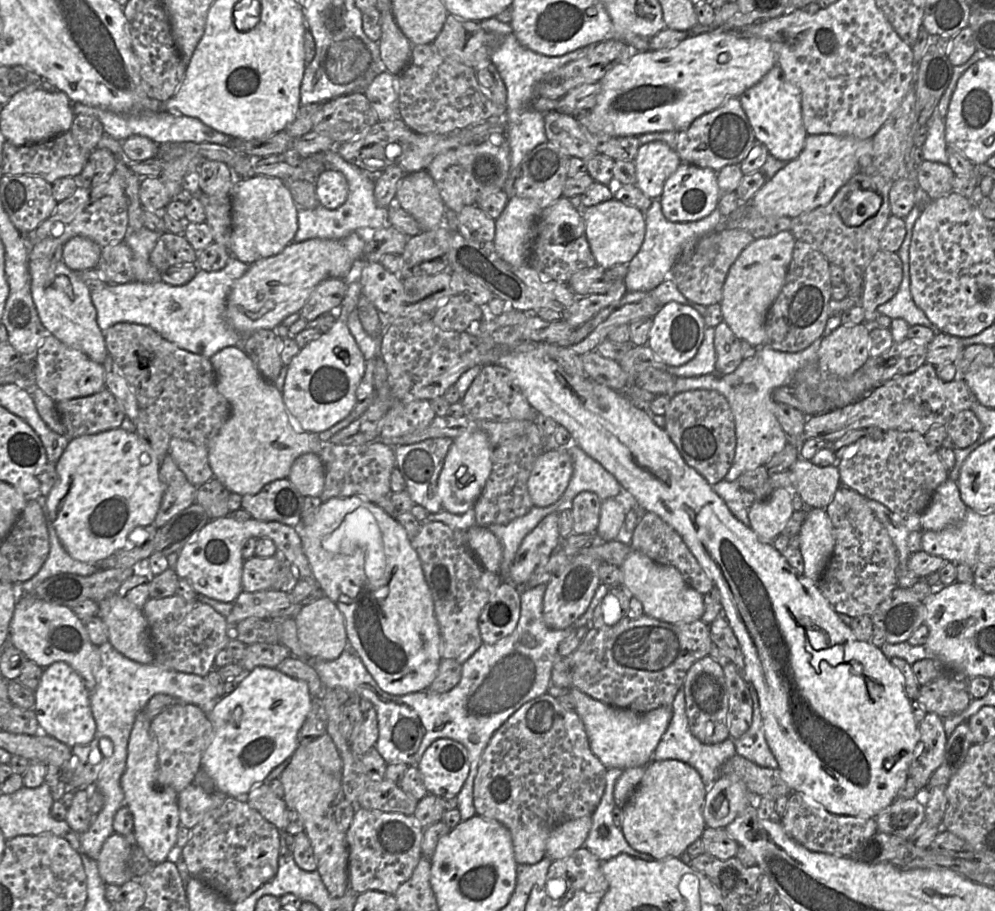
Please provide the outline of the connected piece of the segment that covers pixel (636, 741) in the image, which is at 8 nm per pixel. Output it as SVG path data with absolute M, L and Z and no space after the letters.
M577 688L569 689L575 701L575 712L582 721L591 751L608 768L621 770L646 767L672 718L671 706L663 706L647 713L610 706L584 694Z

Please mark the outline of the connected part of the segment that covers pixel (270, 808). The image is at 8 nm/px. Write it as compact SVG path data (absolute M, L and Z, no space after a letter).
M267 783L252 787L247 794L248 805L258 811L262 817L278 830L285 830L287 809L283 799L275 796Z

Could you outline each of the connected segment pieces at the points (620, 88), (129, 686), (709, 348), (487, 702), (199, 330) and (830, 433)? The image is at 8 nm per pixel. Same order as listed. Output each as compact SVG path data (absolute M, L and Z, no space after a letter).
M726 31L721 33L701 33L691 35L672 48L658 51L633 51L631 56L624 62L620 62L610 69L599 81L600 92L595 106L589 111L592 116L592 123L599 130L610 136L640 136L651 132L673 131L680 132L687 129L698 117L720 107L728 98L739 97L744 91L757 84L774 66L776 57L770 43L761 38L750 37L746 32Z
M109 642L98 647L100 667L96 673L96 686L90 694L90 707L96 722L96 738L105 737L112 743L113 751L101 769L95 787L104 796L104 805L91 826L79 834L81 847L86 855L97 860L104 842L114 833L113 820L116 812L125 805L121 777L126 768L128 741L139 712L145 711L149 700L155 694L168 694L182 703L199 706L218 696L205 677L188 674L155 663L140 664L119 653Z
M706 327L704 339L696 355L681 366L668 366L664 370L677 377L696 377L716 372L715 369L715 347L714 327Z
M540 584L521 593L521 610L513 633L495 644L482 643L476 652L462 664L459 683L446 693L420 691L402 696L383 691L361 659L351 648L331 661L311 660L322 687L342 688L352 697L369 701L377 714L378 739L374 748L387 764L405 763L416 766L425 750L437 739L448 738L461 743L468 751L470 769L461 791L457 795L457 809L461 821L476 815L473 804L473 786L482 754L494 733L525 703L548 694L551 673L559 658L559 644L573 629L588 626L594 611L610 586L600 584L587 610L571 626L552 630L543 619L543 600L546 585Z
M230 257L223 269L214 272L199 269L190 282L181 286L173 286L163 281L133 281L92 290L91 300L97 311L98 326L106 331L118 322L145 325L177 347L208 359L225 347L243 347L246 336L228 324L225 310L233 284L246 273L249 266L235 257Z
M924 363L912 373L887 380L854 403L807 416L800 435L790 440L799 450L800 444L810 438L820 438L832 443L849 431L872 426L883 431L915 431L924 435L932 425L945 426L955 414L970 410L975 402L978 401L963 379L944 382L936 375L933 365Z

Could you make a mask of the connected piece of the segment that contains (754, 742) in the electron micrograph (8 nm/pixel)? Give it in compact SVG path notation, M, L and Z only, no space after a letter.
M746 685L752 698L752 723L749 729L734 740L736 754L760 767L777 769L778 763L771 752L764 734L758 695L754 686Z

